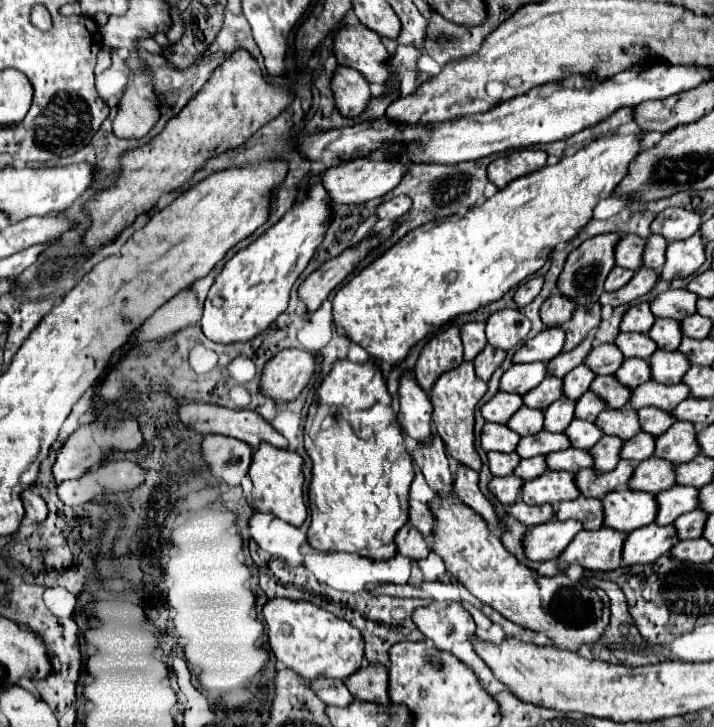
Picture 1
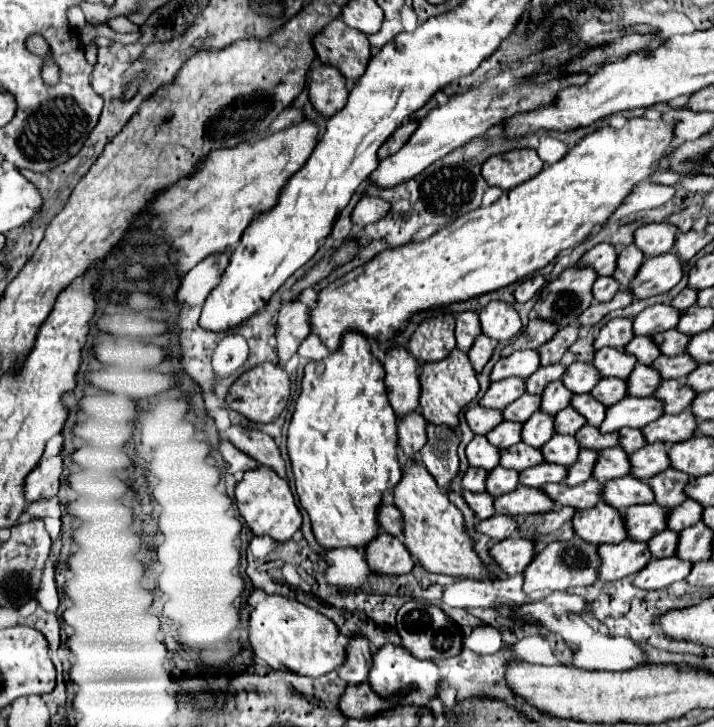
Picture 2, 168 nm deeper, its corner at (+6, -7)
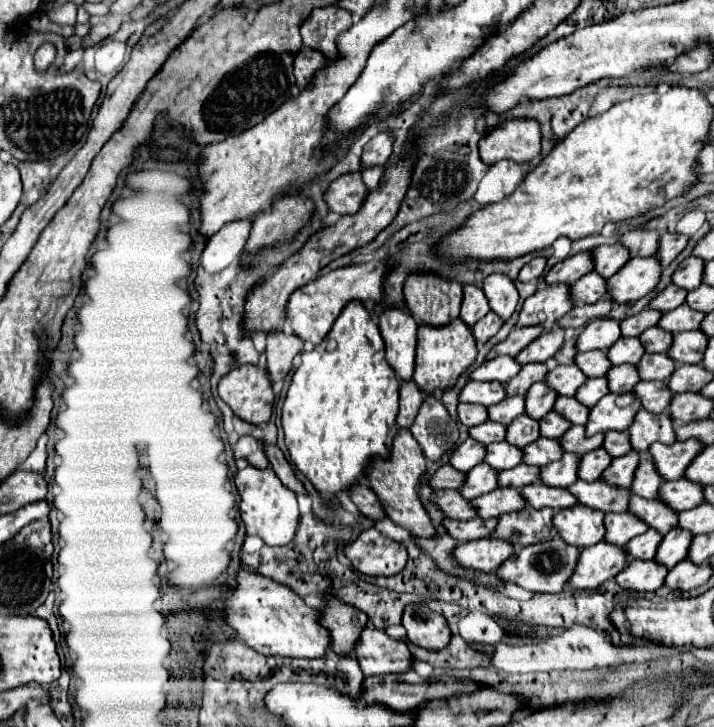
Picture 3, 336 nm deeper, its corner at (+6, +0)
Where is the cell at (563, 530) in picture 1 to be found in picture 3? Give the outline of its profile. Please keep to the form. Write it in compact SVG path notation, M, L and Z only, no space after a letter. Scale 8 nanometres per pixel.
M484 537L458 545L452 555L464 567L490 573L496 571L512 553L514 545L508 545L508 541L492 541L492 537Z

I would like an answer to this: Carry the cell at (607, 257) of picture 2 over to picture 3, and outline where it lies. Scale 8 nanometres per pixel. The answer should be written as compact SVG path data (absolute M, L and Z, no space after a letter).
M580 251L572 257L566 257L564 261L556 263L544 277L546 283L566 283L566 285L572 285L576 283L582 275L586 275L588 271L594 269L594 263L592 263L592 251Z

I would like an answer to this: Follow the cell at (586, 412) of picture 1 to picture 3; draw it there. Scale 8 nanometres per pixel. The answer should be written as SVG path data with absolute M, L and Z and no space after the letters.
M548 413L546 417L540 419L540 435L542 437L558 439L568 429L570 429L570 425L568 425L568 421L564 421L564 417L560 417L560 413Z

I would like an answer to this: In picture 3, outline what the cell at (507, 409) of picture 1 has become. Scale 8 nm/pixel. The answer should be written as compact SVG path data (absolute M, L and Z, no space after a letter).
M460 403L458 405L458 419L466 427L476 427L480 423L488 421L488 409L482 405L470 405L470 403Z

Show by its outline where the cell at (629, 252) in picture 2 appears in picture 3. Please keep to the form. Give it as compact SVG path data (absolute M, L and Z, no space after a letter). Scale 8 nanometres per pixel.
M614 243L614 245L600 245L594 249L594 263L596 263L596 271L602 275L602 277L612 277L620 267L624 267L628 263L630 255L626 253L624 245Z

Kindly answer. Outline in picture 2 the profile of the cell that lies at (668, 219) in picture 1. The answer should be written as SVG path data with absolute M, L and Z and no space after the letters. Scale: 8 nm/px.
M668 222L644 224L634 232L634 246L642 250L646 258L666 254L674 246L674 240L676 240L676 226Z

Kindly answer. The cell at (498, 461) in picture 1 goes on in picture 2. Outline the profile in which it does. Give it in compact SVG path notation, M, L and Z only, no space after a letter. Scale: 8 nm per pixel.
M468 468L462 478L462 488L472 490L472 492L484 492L484 480L488 472L482 468Z

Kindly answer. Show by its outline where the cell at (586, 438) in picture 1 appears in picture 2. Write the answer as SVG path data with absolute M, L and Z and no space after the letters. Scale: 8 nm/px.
M554 434L542 448L540 448L544 462L548 464L562 464L562 466L572 466L576 462L576 456L580 448L576 448L576 438L574 436L558 436Z

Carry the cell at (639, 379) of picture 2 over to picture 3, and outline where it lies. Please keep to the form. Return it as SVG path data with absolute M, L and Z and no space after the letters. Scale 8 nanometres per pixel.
M616 365L608 371L608 387L612 393L632 393L640 381L636 365Z

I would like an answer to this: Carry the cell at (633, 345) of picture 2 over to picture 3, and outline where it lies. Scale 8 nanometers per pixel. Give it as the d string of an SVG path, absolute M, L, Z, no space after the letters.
M620 337L610 349L608 349L608 359L612 365L622 365L622 363L638 363L644 355L644 345L640 343L638 337Z

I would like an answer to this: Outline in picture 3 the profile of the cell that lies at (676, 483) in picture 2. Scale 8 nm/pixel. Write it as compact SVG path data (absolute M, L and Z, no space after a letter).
M644 453L644 457L640 459L640 465L634 473L634 481L632 481L632 493L646 497L646 499L654 499L658 489L660 489L660 473L656 473L656 467L652 465L652 455Z

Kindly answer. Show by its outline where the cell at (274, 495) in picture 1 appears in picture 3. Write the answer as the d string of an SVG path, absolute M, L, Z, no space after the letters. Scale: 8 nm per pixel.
M248 465L246 469L238 471L234 477L236 489L240 493L240 515L246 525L248 535L258 535L264 539L266 545L288 545L294 539L296 525L300 519L296 495L280 483L276 473L268 469L256 469Z

